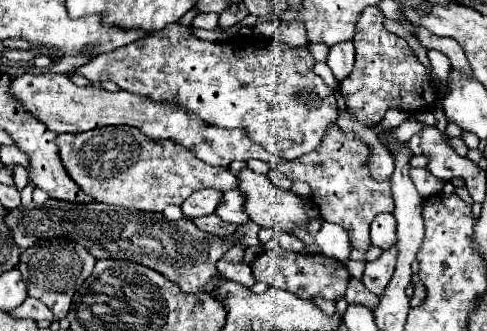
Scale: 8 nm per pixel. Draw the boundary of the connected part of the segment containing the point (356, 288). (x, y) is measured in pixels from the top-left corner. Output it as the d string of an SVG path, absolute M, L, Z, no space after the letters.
M351 278L345 300L347 304L363 304L367 308L373 308L373 304L377 304L377 296L365 288L363 280L357 280L357 278Z

